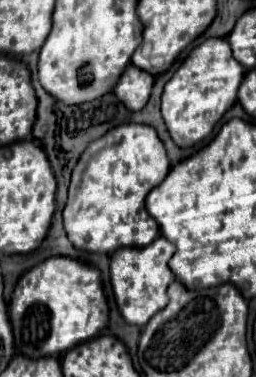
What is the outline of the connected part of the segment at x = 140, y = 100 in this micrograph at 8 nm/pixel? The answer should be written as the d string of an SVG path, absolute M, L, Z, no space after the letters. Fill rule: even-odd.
M130 64L120 76L120 82L116 84L114 94L128 110L142 110L150 98L152 84L154 84L154 76Z

